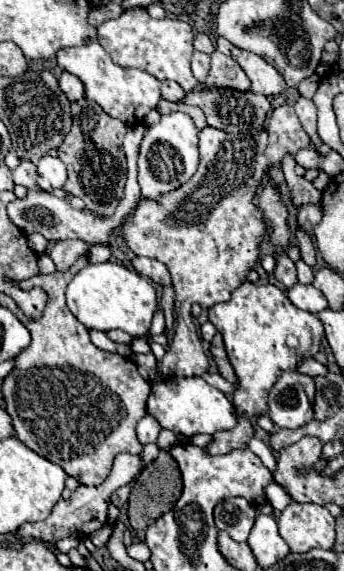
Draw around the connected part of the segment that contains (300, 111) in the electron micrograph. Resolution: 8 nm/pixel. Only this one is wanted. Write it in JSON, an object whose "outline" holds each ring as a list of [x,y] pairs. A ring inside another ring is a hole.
{"outline":[[[298,97],[298,101],[294,103],[294,109],[296,109],[296,115],[298,115],[300,123],[308,131],[308,135],[312,139],[312,145],[318,147],[320,137],[316,135],[316,105],[314,105],[314,101],[306,99],[306,97]]]}

